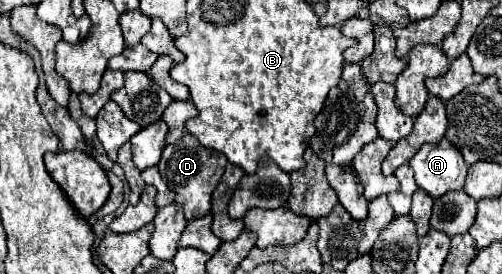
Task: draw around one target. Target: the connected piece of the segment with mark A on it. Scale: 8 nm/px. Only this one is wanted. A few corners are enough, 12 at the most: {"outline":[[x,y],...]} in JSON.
{"outline":[[446,138],[408,164],[432,198],[462,190],[468,166]]}

